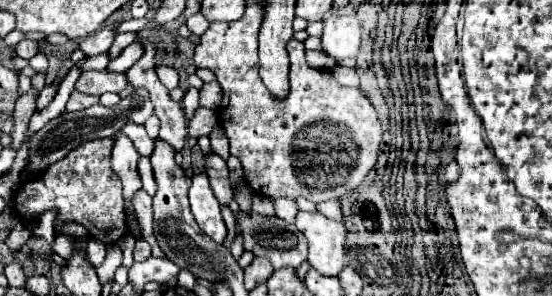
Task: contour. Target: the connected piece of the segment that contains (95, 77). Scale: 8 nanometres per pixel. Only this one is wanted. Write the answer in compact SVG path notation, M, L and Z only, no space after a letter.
M106 70L100 72L82 72L76 90L84 94L104 94L104 92L122 92L126 88L126 76L124 74L110 74Z

